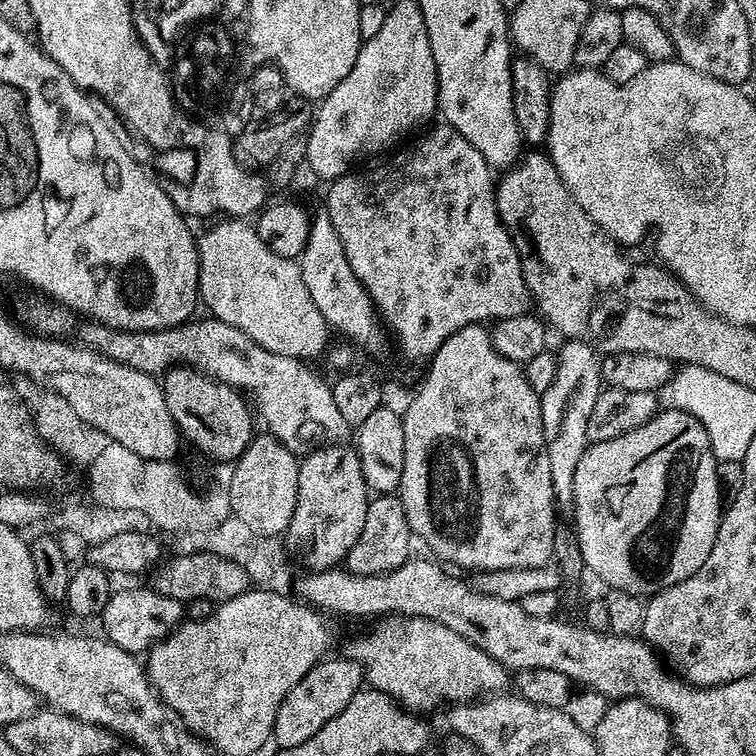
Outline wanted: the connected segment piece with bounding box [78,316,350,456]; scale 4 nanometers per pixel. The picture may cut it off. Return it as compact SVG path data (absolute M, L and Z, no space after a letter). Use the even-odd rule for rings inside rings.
M213 316L194 322L187 321L179 328L168 328L162 331L142 331L130 332L120 329L108 328L104 324L86 322L79 327L82 338L81 341L108 356L111 360L122 362L124 365L132 366L143 373L150 373L155 376L163 375L175 364L187 364L199 372L210 376L213 380L221 381L232 388L242 392L252 389L257 413L260 414L268 426L267 431L288 450L297 456L307 455L316 448L323 447L329 443L339 443L343 441L347 432L349 435L350 426L339 413L338 406L334 403L334 396L331 385L325 382L301 359L282 356L268 352L264 347L258 346L248 335L243 334L237 327L230 326L229 323L222 322Z

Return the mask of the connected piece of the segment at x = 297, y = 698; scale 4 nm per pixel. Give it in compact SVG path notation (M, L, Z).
M328 658L315 664L306 674L306 678L302 678L302 682L294 686L294 690L290 690L290 694L282 702L280 713L276 715L274 732L278 740L280 736L279 743L283 747L289 748L298 746L298 742L306 742L306 738L310 738L310 734L314 734L325 722L334 718L334 714L346 710L346 702L350 702L350 698L354 698L354 694L360 691L365 683L364 669L357 660L332 659Z

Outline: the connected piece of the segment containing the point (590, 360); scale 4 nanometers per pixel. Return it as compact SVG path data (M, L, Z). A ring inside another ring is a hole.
M567 339L558 351L554 382L550 382L548 389L540 393L542 424L550 454L550 482L554 482L557 509L571 509L574 502L574 474L590 443L588 423L590 414L594 414L600 403L601 391L602 377L596 349L580 340Z

